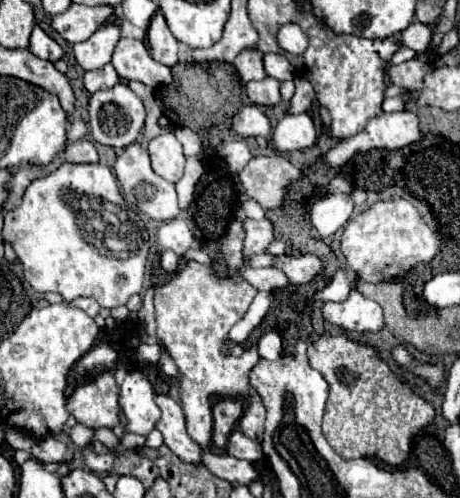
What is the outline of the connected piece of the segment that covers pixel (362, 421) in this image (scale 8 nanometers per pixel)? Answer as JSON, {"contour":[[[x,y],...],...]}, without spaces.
{"contour":[[[322,334],[308,346],[308,360],[330,384],[330,396],[324,410],[322,432],[328,444],[344,458],[376,456],[396,468],[410,458],[412,438],[434,420],[434,408],[400,382],[378,350],[350,340],[344,334]]]}

